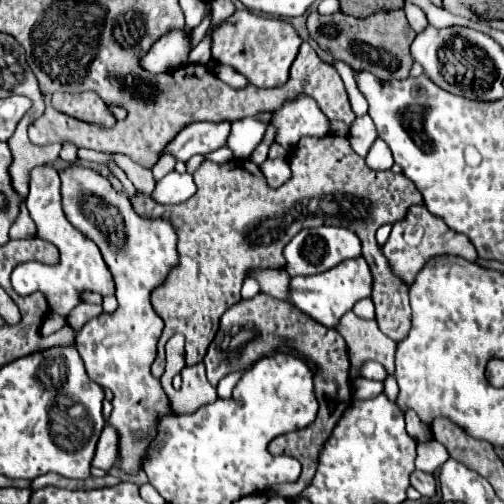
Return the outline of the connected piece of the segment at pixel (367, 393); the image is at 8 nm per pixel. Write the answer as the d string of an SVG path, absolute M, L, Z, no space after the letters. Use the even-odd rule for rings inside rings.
M357 378L352 383L353 397L355 399L368 399L379 395L384 390L383 382Z

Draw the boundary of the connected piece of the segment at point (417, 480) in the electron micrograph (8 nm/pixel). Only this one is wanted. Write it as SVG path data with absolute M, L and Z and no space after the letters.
M415 470L415 472L411 474L411 486L413 486L423 498L433 498L435 492L437 492L437 484L435 484L433 474L427 474L427 472L421 472L421 470Z

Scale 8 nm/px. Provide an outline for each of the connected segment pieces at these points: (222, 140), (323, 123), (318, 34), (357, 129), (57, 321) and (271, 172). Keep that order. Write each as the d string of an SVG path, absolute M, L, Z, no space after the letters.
M223 120L219 124L215 122L195 122L183 128L175 140L165 148L165 152L171 152L177 160L187 162L193 154L209 154L223 146L227 146L231 122Z
M307 94L285 100L281 108L271 112L269 124L275 126L275 142L281 144L287 152L295 148L295 144L299 144L299 140L305 136L325 138L331 134L329 118Z
M403 9L380 11L363 20L343 12L331 16L311 12L307 18L307 30L323 50L337 60L347 62L353 70L367 70L381 80L403 80L409 76L413 64L409 46L415 38L415 32L411 30Z
M371 116L357 118L349 128L349 144L359 156L367 156L375 138L377 138L377 130Z
M51 312L51 314L45 318L43 326L41 326L41 334L43 334L43 336L49 336L49 334L57 332L57 330L59 330L63 324L67 324L67 320L65 320L63 316L59 316L59 314Z
M287 157L267 159L260 165L260 169L267 176L269 186L273 186L273 188L279 188L281 184L285 184L291 178L291 168Z

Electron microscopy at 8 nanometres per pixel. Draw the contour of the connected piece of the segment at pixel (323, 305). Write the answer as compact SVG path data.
M359 256L355 260L343 260L343 264L337 264L335 268L323 274L291 278L289 302L299 310L303 310L305 314L309 314L319 324L333 328L339 322L339 318L355 306L355 302L371 296L371 288L373 288L373 276L371 276L369 264L365 262L363 256Z

